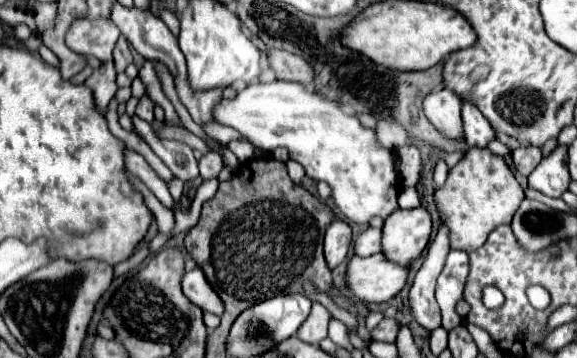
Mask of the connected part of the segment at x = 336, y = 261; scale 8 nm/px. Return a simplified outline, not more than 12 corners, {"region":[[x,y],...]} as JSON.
{"region":[[335,219],[325,233],[325,259],[331,269],[345,261],[351,227]]}

